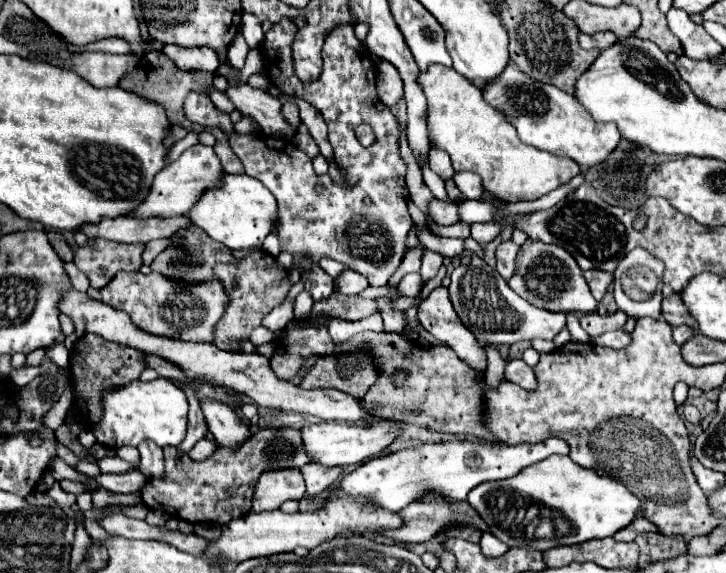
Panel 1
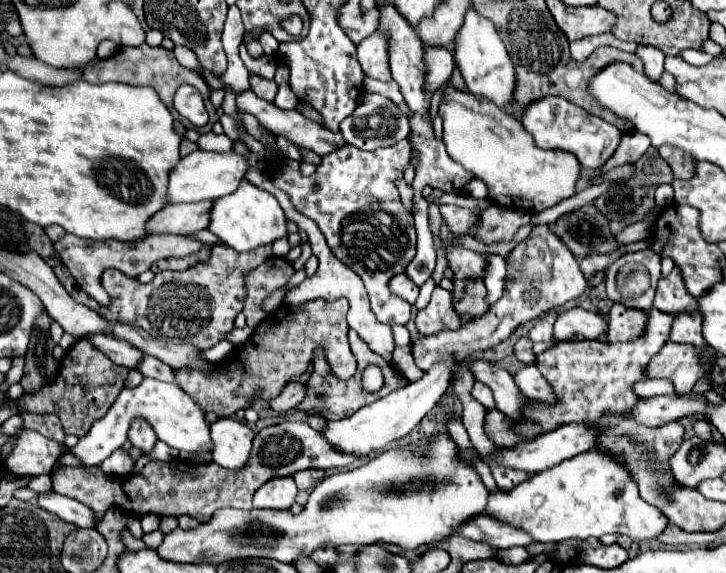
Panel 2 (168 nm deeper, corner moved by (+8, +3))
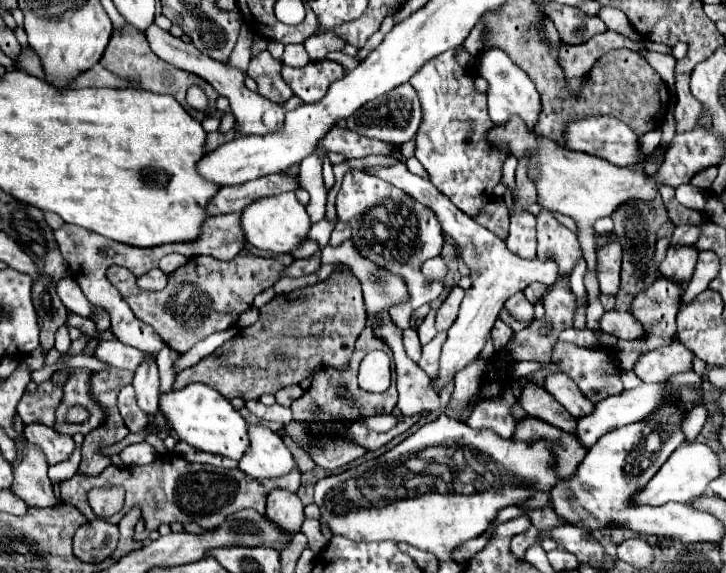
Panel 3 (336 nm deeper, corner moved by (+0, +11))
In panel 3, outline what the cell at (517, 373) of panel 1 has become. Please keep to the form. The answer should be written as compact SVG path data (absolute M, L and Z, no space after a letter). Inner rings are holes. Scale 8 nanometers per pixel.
M552 373L544 379L544 389L558 401L562 403L572 417L584 417L584 413L592 413L590 401L580 393L578 385L564 373Z

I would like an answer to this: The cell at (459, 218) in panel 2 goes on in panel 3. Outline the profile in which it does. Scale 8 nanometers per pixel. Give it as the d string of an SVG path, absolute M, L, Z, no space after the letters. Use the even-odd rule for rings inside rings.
M492 199L484 205L484 209L474 217L474 221L482 227L486 227L488 231L496 233L500 239L508 237L508 225L510 225L510 217L508 207L504 203L504 199Z

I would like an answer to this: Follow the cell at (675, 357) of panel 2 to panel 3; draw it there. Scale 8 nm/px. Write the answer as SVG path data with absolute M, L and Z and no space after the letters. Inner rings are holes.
M674 339L670 345L664 345L640 357L634 373L644 383L664 383L676 373L690 371L692 359L694 353L680 339Z

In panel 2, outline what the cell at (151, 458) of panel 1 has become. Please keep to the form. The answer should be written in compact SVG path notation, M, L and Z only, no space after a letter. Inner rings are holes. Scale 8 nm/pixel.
M136 419L132 421L130 425L130 433L128 433L128 439L132 441L134 447L140 447L144 453L150 453L154 443L156 443L156 433L152 431L152 427L148 425L148 421L144 419Z

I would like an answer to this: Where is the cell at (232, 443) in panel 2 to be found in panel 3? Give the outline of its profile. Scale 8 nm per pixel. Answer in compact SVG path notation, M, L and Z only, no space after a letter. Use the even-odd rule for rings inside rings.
M256 423L248 425L248 439L250 449L244 453L244 457L238 461L238 467L254 477L278 477L288 473L294 467L294 457L290 449L284 445L282 437L274 433L272 429Z

